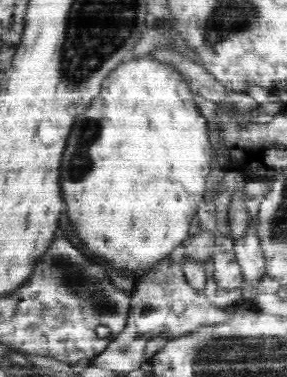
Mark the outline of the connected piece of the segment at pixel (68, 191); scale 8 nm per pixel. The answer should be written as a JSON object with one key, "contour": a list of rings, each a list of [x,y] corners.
{"contour":[[[149,55],[135,56],[133,59],[121,63],[108,74],[99,94],[93,99],[89,108],[86,108],[73,123],[69,138],[66,139],[65,152],[63,152],[61,167],[58,171],[58,182],[61,182],[65,204],[69,208],[69,220],[77,228],[77,234],[87,244],[87,248],[93,250],[95,254],[99,254],[105,262],[109,262],[115,268],[123,268],[123,270],[153,268],[155,264],[159,264],[159,260],[169,256],[169,252],[173,252],[177,246],[185,244],[185,240],[189,238],[189,226],[191,226],[193,216],[197,214],[199,204],[204,200],[205,192],[208,193],[208,177],[212,169],[209,131],[193,94],[194,92],[175,67],[161,63]]]}

